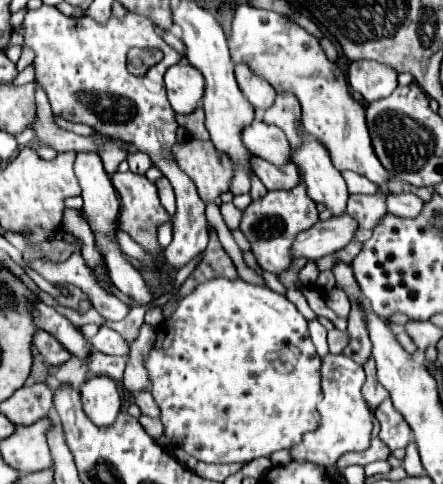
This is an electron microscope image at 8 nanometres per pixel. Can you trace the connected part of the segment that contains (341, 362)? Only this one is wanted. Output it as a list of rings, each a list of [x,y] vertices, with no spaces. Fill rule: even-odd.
[[[326,355],[322,359],[322,393],[324,399],[318,405],[322,415],[320,427],[314,433],[304,435],[300,445],[294,445],[292,457],[294,461],[310,461],[322,467],[334,467],[338,457],[350,451],[366,451],[372,439],[372,413],[362,397],[364,385],[364,369],[358,363],[352,363],[346,355]]]

